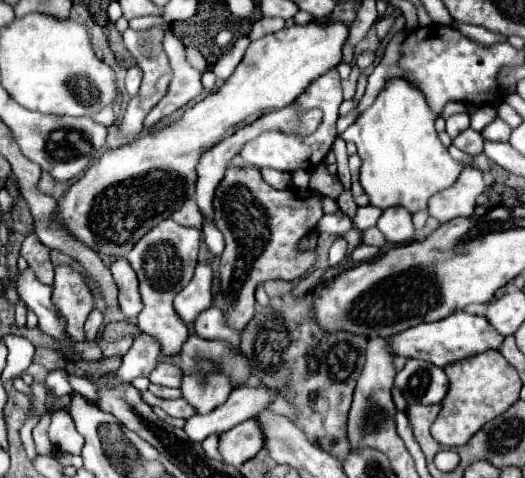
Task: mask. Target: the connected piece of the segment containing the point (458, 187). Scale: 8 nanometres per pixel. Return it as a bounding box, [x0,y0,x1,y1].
[428,167,484,223]

